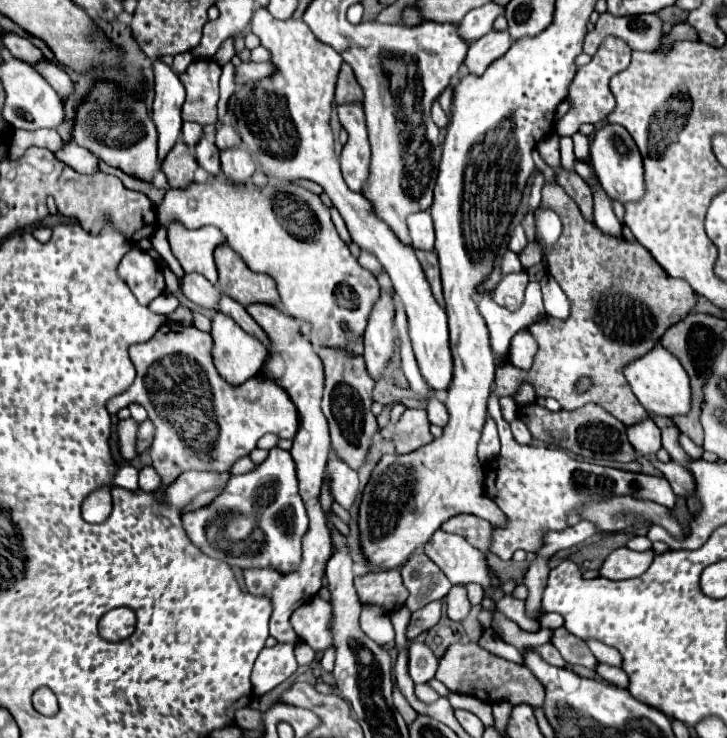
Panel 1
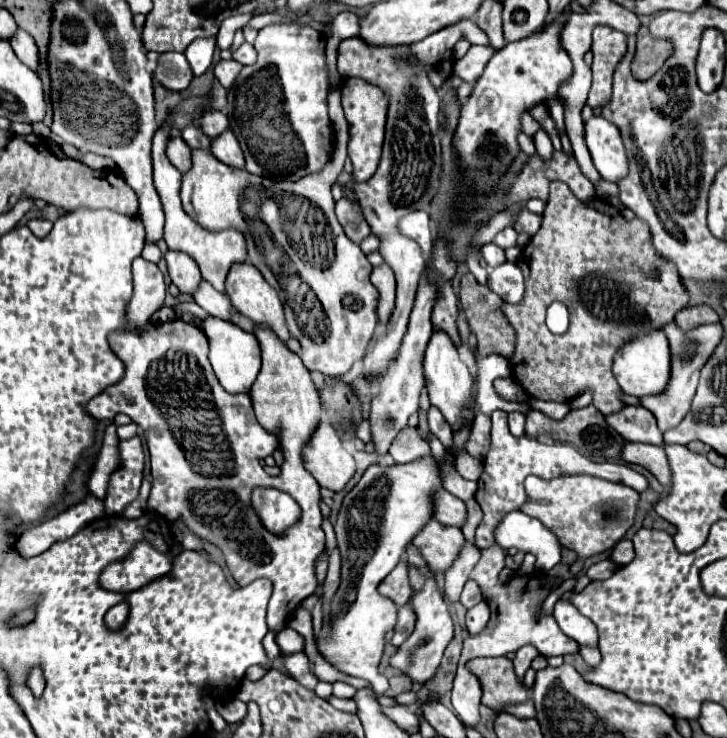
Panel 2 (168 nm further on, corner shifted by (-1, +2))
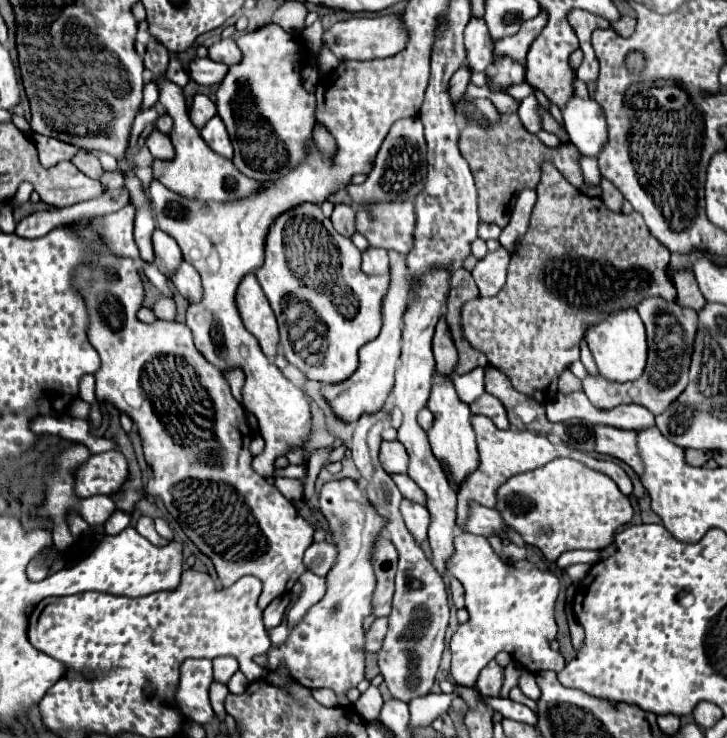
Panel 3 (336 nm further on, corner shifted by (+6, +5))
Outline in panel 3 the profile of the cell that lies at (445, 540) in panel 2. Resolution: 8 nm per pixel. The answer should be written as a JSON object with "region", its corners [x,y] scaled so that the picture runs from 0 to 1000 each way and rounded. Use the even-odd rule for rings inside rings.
{"region":[[[553,676],[550,682],[550,695],[556,701],[556,709],[561,720],[569,725],[572,736],[578,738],[580,733],[589,730],[589,714],[591,714],[591,695],[583,684],[567,682],[561,676]]]}

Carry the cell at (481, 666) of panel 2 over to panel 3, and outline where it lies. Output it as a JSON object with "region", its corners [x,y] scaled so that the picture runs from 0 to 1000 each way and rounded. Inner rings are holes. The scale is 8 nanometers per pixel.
{"region":[[[677,893],[657,917],[657,936],[669,944],[682,944],[688,942],[688,934],[691,934],[691,904]]]}

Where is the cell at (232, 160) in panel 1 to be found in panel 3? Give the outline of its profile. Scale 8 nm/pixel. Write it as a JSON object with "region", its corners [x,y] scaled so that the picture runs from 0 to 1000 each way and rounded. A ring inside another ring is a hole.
{"region":[[[300,156],[292,159],[292,161],[278,172],[275,183],[278,183],[278,188],[283,191],[283,196],[286,196],[292,205],[297,205],[300,210],[305,210],[305,213],[311,213],[311,215],[319,215],[319,210],[322,210],[319,194],[316,194],[316,186],[314,186],[314,180],[311,180],[311,172],[308,172],[308,167],[305,167],[305,161],[303,161]]]}

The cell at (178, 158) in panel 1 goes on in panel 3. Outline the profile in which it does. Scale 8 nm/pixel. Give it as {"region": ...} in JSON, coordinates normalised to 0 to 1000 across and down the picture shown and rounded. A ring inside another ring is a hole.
{"region":[[[215,175],[206,180],[201,196],[204,196],[206,207],[212,210],[212,215],[231,218],[231,215],[239,213],[239,196],[237,196],[234,186],[226,183],[226,180],[220,180],[220,178],[215,178]]]}

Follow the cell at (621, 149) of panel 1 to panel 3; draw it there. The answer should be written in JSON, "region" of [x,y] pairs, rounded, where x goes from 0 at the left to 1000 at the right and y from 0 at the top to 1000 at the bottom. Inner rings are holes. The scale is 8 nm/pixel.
{"region":[[[787,131],[781,145],[773,150],[776,172],[784,191],[806,213],[823,213],[836,194],[834,159],[817,134]]]}

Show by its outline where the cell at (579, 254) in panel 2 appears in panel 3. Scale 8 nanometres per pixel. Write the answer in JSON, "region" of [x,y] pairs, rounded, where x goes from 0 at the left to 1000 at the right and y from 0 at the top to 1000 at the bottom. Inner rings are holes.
{"region":[[[759,221],[746,224],[746,243],[737,262],[740,272],[732,286],[729,310],[713,332],[718,337],[702,351],[693,394],[682,402],[644,408],[635,416],[635,443],[638,457],[649,470],[669,478],[671,492],[688,500],[704,516],[710,530],[751,549],[754,538],[765,538],[770,505],[798,486],[798,462],[803,459],[809,440],[820,440],[856,419],[875,416],[875,411],[900,400],[916,408],[930,408],[930,392],[919,373],[922,340],[894,318],[880,289],[842,289],[825,267],[809,267],[787,253]]]}

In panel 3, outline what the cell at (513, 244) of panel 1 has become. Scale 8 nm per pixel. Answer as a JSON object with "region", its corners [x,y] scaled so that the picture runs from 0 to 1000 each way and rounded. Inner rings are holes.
{"region":[[[660,302],[660,313],[657,313],[657,321],[671,327],[671,324],[685,324],[691,316],[691,310],[685,305],[677,305],[677,302]]]}

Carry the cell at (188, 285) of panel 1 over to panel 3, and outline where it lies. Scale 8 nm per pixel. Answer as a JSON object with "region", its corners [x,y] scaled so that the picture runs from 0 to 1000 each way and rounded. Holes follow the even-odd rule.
{"region":[[[220,310],[212,313],[209,327],[212,327],[212,356],[226,375],[234,375],[242,367],[242,362],[248,362],[248,356],[253,354],[250,340],[245,329]]]}

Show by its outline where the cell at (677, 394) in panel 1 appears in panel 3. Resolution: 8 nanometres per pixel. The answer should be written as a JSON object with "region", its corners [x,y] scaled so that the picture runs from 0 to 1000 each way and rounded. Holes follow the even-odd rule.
{"region":[[[875,419],[853,421],[842,430],[831,432],[828,438],[812,443],[806,451],[806,465],[817,481],[825,508],[839,516],[847,516],[847,519],[875,516],[889,500],[889,486],[891,486],[889,446],[886,446],[886,438]]]}

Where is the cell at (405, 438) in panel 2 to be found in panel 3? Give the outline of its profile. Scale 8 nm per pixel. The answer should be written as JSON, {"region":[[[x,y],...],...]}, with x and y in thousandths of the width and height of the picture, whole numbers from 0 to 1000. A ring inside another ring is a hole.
{"region":[[[547,595],[528,598],[523,608],[523,627],[534,641],[558,641],[561,638],[558,606]]]}

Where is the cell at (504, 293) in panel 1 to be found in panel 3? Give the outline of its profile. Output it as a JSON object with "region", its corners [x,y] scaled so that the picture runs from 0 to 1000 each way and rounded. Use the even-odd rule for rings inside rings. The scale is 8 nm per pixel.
{"region":[[[688,335],[680,343],[671,343],[649,367],[649,375],[660,392],[663,402],[680,402],[696,386],[696,367],[702,356],[702,343]]]}

